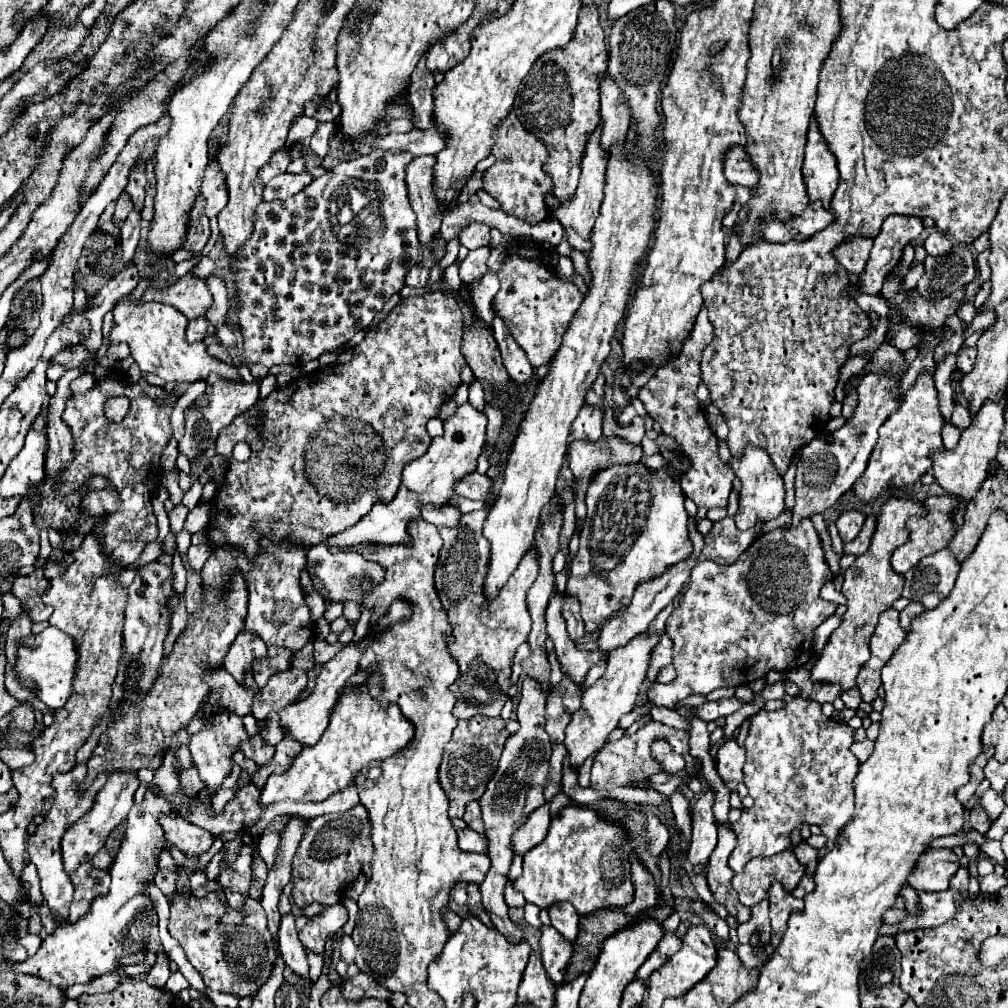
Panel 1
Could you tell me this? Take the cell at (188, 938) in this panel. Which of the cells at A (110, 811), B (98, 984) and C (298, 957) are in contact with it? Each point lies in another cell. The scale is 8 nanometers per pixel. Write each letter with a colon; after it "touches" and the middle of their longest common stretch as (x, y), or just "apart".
A: apart
B: apart
C: touches (277, 948)

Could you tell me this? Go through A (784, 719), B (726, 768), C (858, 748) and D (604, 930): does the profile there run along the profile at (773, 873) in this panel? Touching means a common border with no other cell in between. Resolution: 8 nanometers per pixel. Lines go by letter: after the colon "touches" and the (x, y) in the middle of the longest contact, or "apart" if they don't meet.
A: touches (762, 856)
B: apart
C: apart
D: apart

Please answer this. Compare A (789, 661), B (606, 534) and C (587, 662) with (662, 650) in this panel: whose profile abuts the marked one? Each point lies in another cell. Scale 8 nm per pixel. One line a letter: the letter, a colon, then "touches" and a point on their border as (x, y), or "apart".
A: touches (671, 645)
B: apart
C: apart

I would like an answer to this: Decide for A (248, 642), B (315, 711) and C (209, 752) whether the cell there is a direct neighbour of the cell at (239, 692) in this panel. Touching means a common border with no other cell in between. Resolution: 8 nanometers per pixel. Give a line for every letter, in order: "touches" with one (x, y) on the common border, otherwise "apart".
A: touches (233, 677)
B: apart
C: touches (230, 711)

